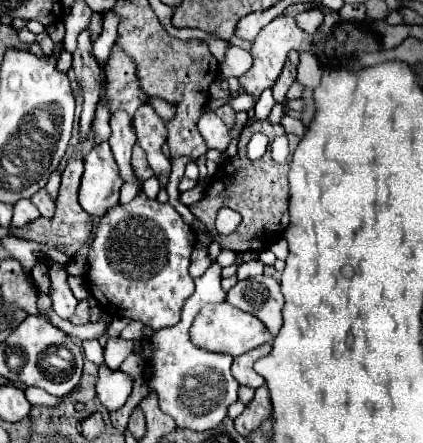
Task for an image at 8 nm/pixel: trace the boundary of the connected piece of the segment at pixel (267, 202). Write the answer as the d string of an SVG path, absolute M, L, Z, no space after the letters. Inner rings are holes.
M267 119L263 121L253 121L251 125L247 125L241 133L239 139L239 153L233 159L227 159L225 163L221 163L217 167L217 173L209 179L205 197L191 205L191 213L207 225L207 229L211 233L215 233L215 241L221 247L229 247L235 253L245 253L245 251L263 251L267 249L273 241L277 241L283 233L285 227L289 225L289 211L287 211L287 201L289 201L289 181L287 181L287 171L289 171L289 161L287 163L275 163L271 159L271 145L267 145L267 151L261 159L251 161L247 157L247 143L251 139L253 133L263 133L267 135L269 143L273 143L273 139L277 135L283 135L285 129L279 123L271 123ZM221 207L231 207L235 211L241 213L243 221L237 227L237 231L229 237L221 237L215 231L215 215Z

